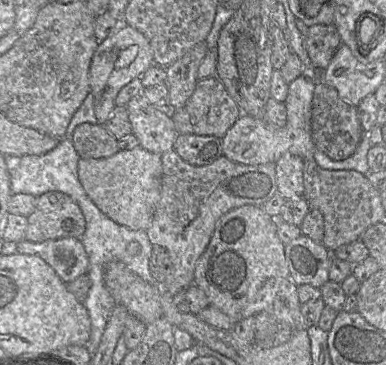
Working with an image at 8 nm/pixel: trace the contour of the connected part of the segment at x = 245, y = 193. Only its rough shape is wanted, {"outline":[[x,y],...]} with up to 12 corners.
{"outline":[[161,160],[146,233],[170,255],[161,286],[193,284],[218,220],[277,193],[276,163]]}

